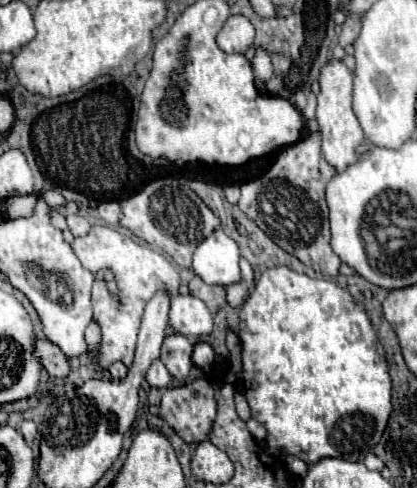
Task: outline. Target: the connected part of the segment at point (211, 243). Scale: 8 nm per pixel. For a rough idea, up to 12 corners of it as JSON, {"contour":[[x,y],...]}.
{"contour":[[221,229],[193,253],[207,285],[241,281],[239,247]]}

